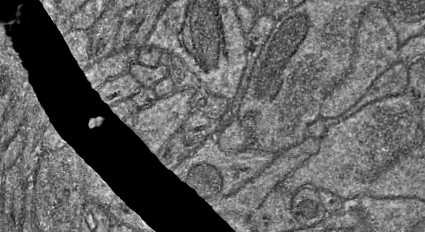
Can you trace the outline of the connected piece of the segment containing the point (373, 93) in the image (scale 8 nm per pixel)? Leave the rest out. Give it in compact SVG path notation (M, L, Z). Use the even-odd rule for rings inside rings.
M396 62L372 83L366 94L353 107L337 118L324 120L324 126L332 127L371 103L404 94L407 83L408 66Z

